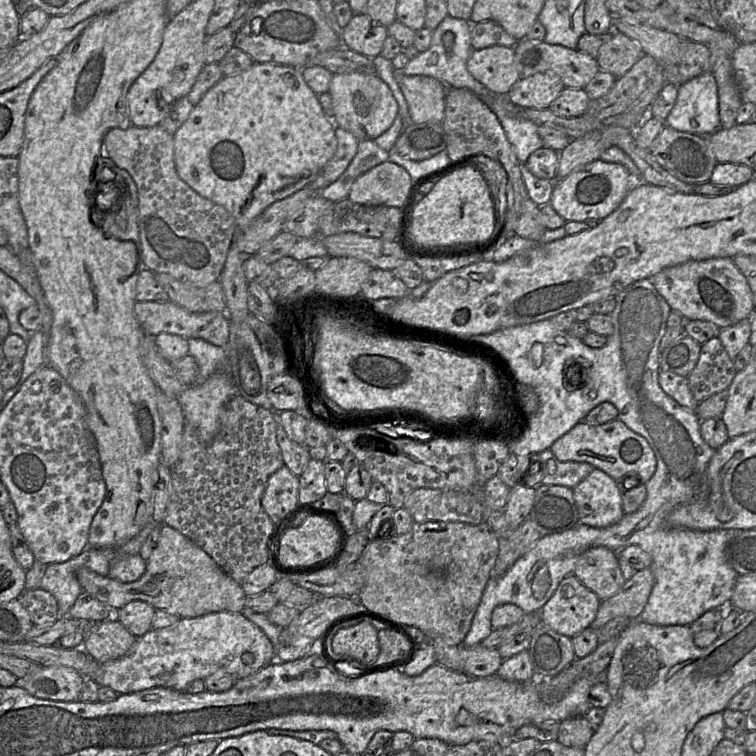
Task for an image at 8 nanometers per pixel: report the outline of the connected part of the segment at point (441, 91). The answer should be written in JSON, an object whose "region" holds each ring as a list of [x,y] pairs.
{"region":[[[395,69],[398,85],[407,101],[412,123],[442,123],[448,87],[440,80],[425,75],[406,75]]]}

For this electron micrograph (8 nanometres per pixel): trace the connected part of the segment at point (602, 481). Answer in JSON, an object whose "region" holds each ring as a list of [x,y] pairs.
{"region":[[[594,468],[572,490],[580,524],[604,528],[622,518],[618,482],[600,469]]]}

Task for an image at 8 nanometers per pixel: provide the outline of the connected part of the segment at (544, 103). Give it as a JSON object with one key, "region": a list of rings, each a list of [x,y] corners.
{"region":[[[536,73],[519,79],[507,93],[509,102],[522,108],[535,110],[549,109],[565,86],[552,73]]]}

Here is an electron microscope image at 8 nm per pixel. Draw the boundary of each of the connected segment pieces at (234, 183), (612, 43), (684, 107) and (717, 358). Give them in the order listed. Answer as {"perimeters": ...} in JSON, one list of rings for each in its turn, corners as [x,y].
{"perimeters":[[[[255,62],[249,69],[235,75],[223,76],[193,107],[188,119],[174,133],[174,161],[179,177],[201,196],[225,207],[235,218],[237,233],[250,225],[267,207],[285,199],[311,184],[337,149],[335,124],[327,118],[318,95],[305,82],[302,70],[273,62]]],[[[615,32],[612,38],[600,47],[596,61],[601,71],[609,72],[617,79],[643,55],[639,43],[621,32]]],[[[705,72],[678,86],[674,107],[666,126],[680,132],[708,136],[721,127],[717,83],[712,72]]],[[[716,336],[701,345],[698,362],[687,376],[687,381],[694,399],[699,403],[727,389],[735,374],[733,360]]]]}

